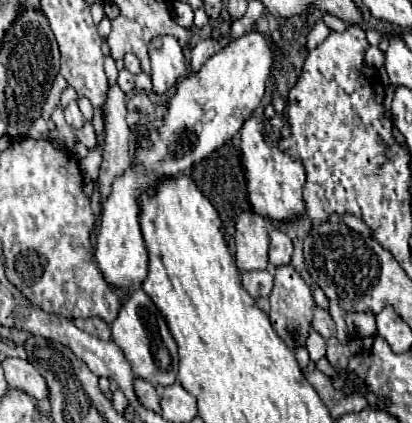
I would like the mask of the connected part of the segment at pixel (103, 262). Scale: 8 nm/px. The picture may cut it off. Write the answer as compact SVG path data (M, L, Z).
M249 31L215 53L197 73L177 83L177 93L171 97L163 119L153 119L149 123L149 139L155 143L153 151L135 151L131 167L115 179L109 199L103 203L95 259L103 279L111 287L129 289L133 283L143 283L149 271L147 249L139 229L139 195L153 195L161 177L179 175L231 139L261 103L271 67L271 43L263 33Z

